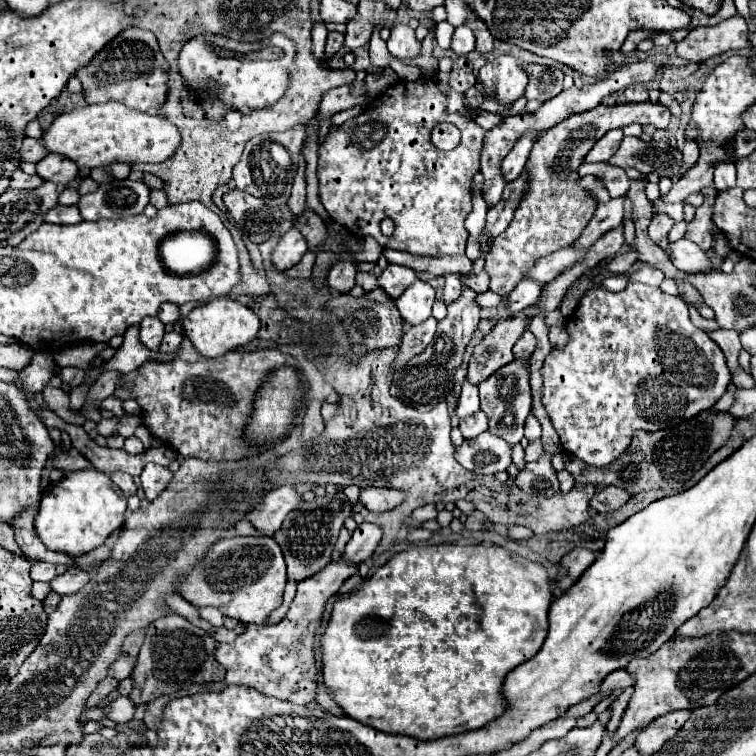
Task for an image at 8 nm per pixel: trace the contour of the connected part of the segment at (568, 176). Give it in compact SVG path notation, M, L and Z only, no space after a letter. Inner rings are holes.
M641 101L637 105L617 103L613 107L597 105L591 111L571 115L539 137L527 163L529 193L517 207L509 227L493 239L493 247L485 257L485 271L491 275L489 289L501 297L507 297L507 293L513 291L513 285L517 285L517 281L533 267L537 259L569 247L581 235L585 225L591 221L597 203L593 203L593 197L587 191L579 189L577 167L599 137L603 137L609 129L621 129L631 123L651 123L657 129L665 129L669 115L671 113L665 105L651 101Z

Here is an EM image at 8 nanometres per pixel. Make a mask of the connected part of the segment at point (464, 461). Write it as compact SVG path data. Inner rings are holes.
M485 431L473 441L463 441L463 445L455 449L455 457L465 469L473 473L495 475L511 465L511 445Z

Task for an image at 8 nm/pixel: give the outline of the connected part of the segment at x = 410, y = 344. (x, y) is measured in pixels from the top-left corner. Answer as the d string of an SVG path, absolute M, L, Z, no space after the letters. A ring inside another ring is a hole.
M429 317L427 321L423 321L423 323L415 325L415 327L409 327L407 333L405 333L405 337L403 337L403 343L401 343L401 347L399 347L397 363L403 365L403 363L409 361L415 353L421 353L421 351L429 345L429 341L433 339L433 335L435 335L435 325L437 325L435 317Z

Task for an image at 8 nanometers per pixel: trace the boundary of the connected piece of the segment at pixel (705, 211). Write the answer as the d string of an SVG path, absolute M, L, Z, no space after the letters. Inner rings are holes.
M711 197L705 199L705 203L701 207L697 207L697 215L695 219L687 225L687 233L685 239L693 241L695 245L701 247L701 251L709 251L713 245L713 235L711 235L711 211L713 211L713 201Z

